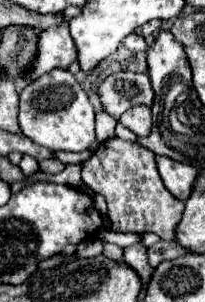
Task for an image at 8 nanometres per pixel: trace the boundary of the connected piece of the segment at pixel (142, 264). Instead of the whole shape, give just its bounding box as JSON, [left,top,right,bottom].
[124,242,154,282]

